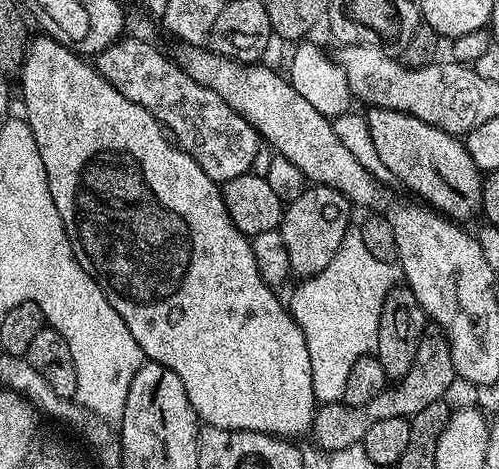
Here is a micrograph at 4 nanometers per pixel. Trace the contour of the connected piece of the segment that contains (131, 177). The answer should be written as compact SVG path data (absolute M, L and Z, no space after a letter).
M38 36L30 38L17 80L23 88L23 109L27 112L24 113L25 119L33 131L33 137L37 139L37 151L41 155L41 163L45 163L49 191L53 195L53 203L57 203L57 211L61 215L61 223L65 227L77 263L81 263L83 270L103 288L105 299L109 299L117 315L125 319L125 327L129 327L129 335L137 339L137 347L141 347L144 358L161 363L161 367L169 367L169 371L173 371L173 375L181 379L185 395L189 395L189 403L193 403L193 411L203 425L299 439L295 437L308 432L317 408L313 395L309 347L305 347L305 335L292 319L288 306L284 302L282 305L275 294L278 292L267 285L265 279L261 279L261 271L257 271L257 261L253 259L250 240L241 231L237 231L237 227L233 227L233 221L225 211L222 188L216 181L209 179L205 171L201 171L199 164L185 150L173 143L152 113L133 103L133 99L125 99L125 95L121 95L117 87L109 84L90 60L49 36Z

